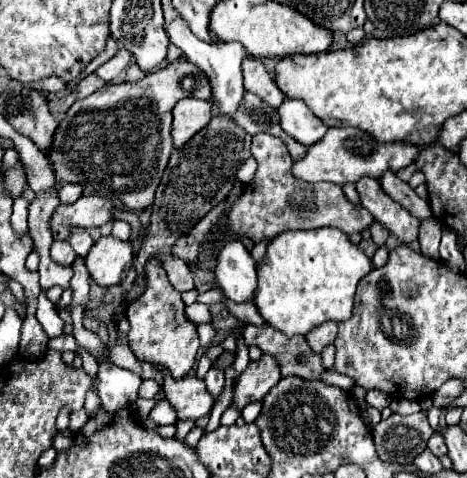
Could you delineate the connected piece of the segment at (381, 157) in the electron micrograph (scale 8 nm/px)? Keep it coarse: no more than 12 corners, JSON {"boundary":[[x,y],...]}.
{"boundary":[[330,128],[292,172],[308,182],[358,182],[412,164],[412,144]]}

